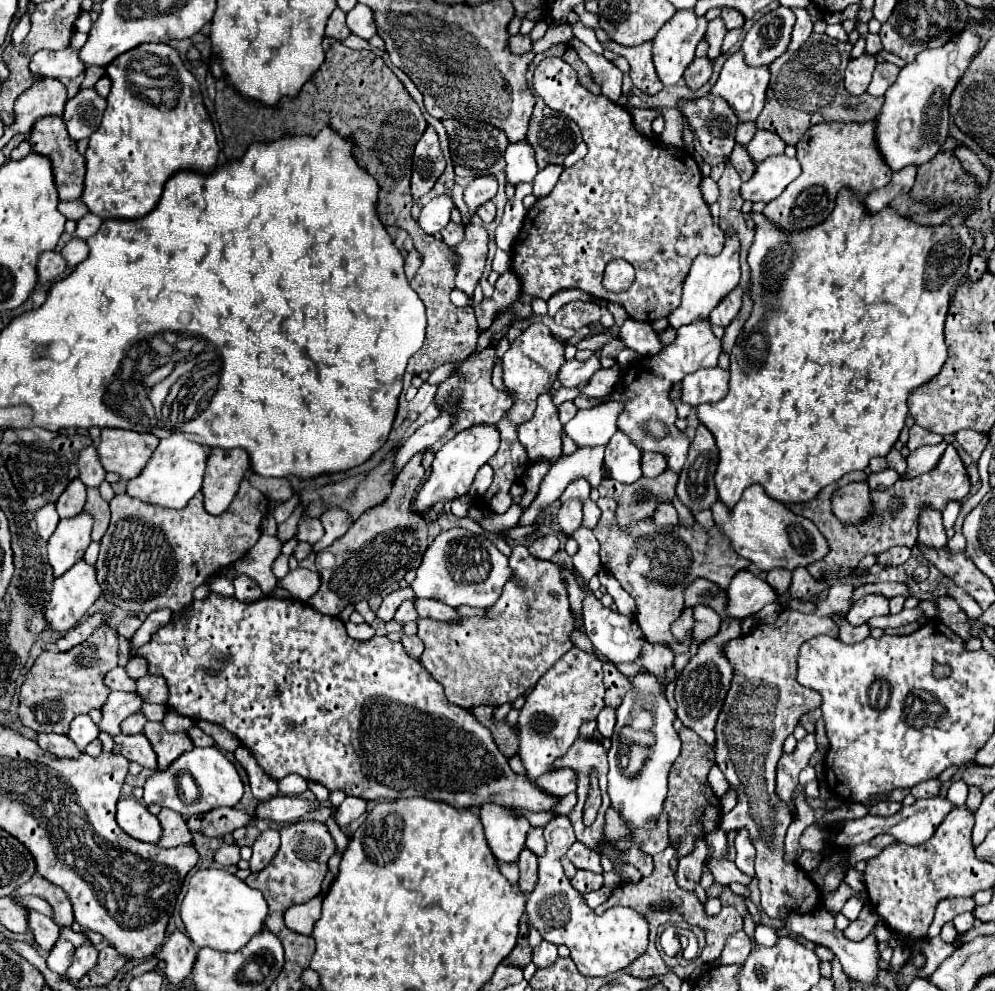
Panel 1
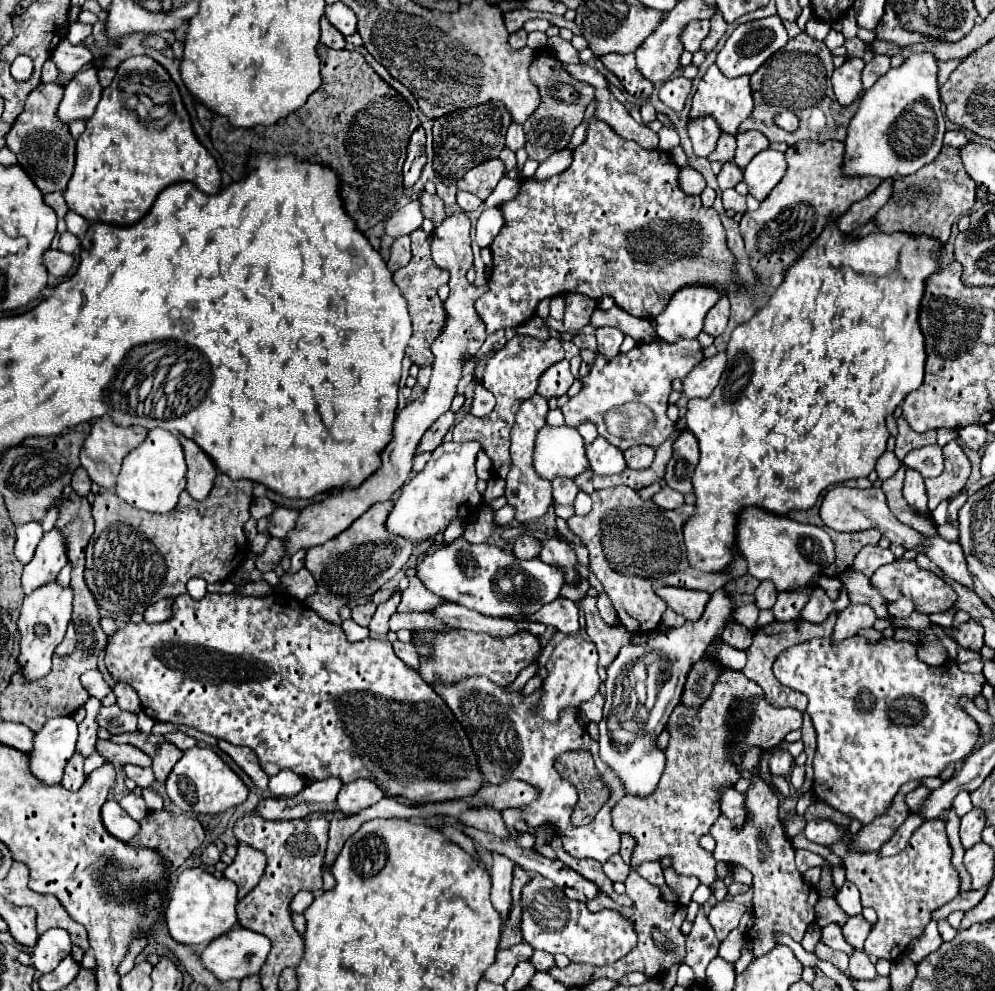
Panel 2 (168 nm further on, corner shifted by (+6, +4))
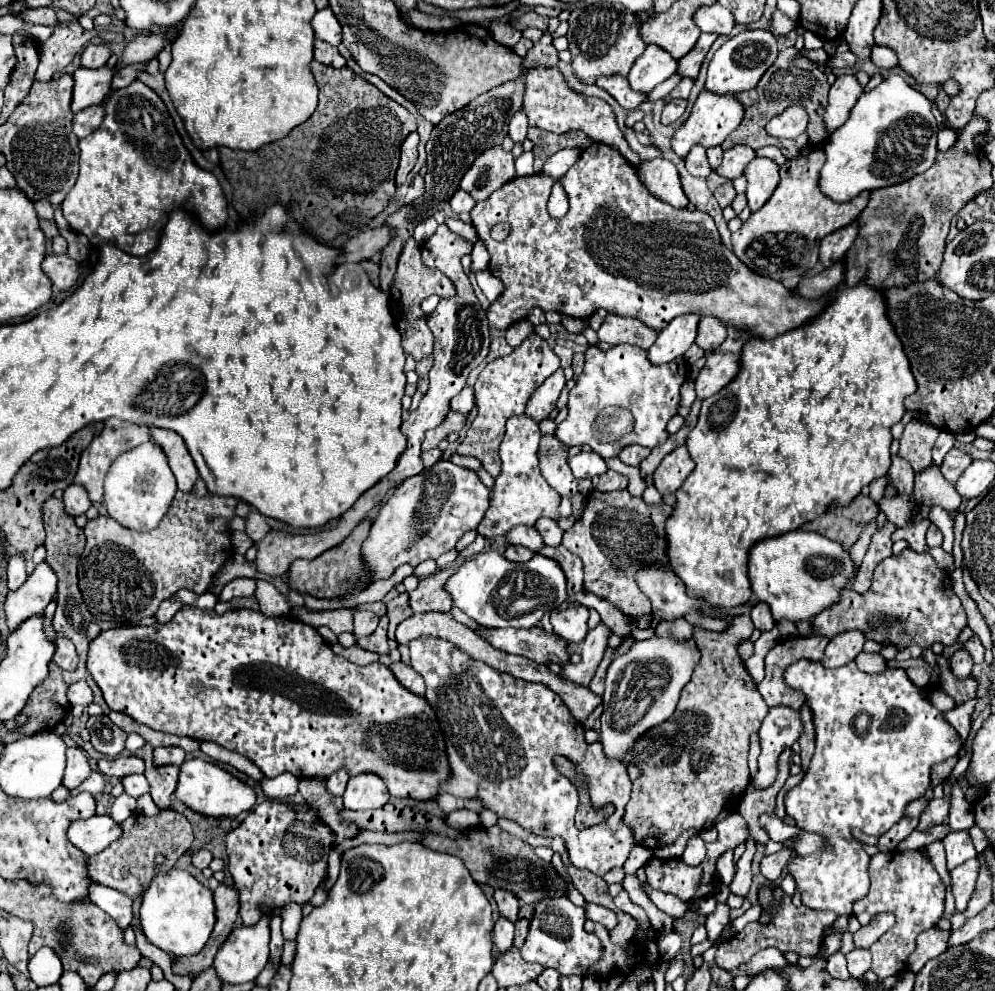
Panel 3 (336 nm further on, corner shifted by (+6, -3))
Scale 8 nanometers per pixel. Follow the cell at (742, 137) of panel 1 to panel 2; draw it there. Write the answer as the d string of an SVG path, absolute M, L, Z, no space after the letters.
M722 134L720 136L720 142L718 142L718 148L712 156L708 156L710 162L714 160L720 160L720 162L730 162L734 158L734 150L736 150L736 136L732 134Z

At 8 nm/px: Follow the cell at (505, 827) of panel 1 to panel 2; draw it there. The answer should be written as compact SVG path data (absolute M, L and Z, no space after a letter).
M498 852L492 854L492 904L496 906L496 910L500 910L502 918L508 918L508 910L510 910L510 884L512 884L512 870L514 870L514 862Z

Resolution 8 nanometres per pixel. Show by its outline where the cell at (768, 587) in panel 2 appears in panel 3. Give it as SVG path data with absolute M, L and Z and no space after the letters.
M758 603L752 607L750 611L750 617L754 621L754 627L758 631L770 631L774 627L774 621L772 621L772 613L768 613L768 605L764 603Z

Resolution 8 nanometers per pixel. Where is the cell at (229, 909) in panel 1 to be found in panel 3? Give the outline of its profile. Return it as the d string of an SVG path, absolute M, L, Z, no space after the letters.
M172 867L166 873L160 871L142 897L140 921L146 939L158 949L176 957L196 955L206 945L212 933L212 925L216 923L212 891L184 869Z

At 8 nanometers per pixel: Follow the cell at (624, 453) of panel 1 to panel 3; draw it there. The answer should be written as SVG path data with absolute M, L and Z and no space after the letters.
M582 451L580 455L570 457L568 463L570 463L570 469L572 469L572 473L574 473L576 479L596 477L596 475L608 471L604 459L602 459L598 453L594 453L594 451L588 451L588 453Z

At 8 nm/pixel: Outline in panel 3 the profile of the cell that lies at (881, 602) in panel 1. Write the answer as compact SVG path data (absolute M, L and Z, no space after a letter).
M848 631L848 633L840 633L836 635L826 651L824 651L824 657L820 659L820 663L826 667L826 669L838 669L850 661L854 661L854 657L862 651L862 645L864 645L864 635L862 633L856 633L856 631Z

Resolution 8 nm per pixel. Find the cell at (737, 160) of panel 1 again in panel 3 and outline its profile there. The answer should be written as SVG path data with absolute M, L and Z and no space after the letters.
M726 181L724 185L720 185L720 187L714 191L714 197L716 197L716 201L720 203L720 207L730 205L732 199L736 197L736 191L734 191L734 187L732 187L732 181Z

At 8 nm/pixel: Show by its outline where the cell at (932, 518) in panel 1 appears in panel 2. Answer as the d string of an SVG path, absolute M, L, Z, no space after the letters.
M910 470L906 472L906 480L904 480L904 498L908 502L908 506L920 514L930 514L928 510L928 496L926 496L926 490L924 490L924 478L916 472L916 470Z

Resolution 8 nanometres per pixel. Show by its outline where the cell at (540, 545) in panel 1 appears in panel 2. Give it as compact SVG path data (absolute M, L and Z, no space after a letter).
M518 536L516 542L514 542L514 556L518 560L530 560L530 558L536 558L540 554L540 540L534 538L534 536Z

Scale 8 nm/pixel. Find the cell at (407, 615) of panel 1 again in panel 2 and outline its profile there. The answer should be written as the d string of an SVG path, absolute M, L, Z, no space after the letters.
M416 576L410 578L410 586L402 592L402 602L398 604L398 612L424 612L432 606L438 606L442 598L436 598L430 590L424 588L422 582L418 582Z

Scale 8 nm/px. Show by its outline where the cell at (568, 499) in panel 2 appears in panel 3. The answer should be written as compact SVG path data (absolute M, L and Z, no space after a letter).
M542 435L538 459L542 477L548 485L552 485L552 489L556 489L562 497L572 497L578 493L578 483L568 467L568 447L562 445L556 435Z

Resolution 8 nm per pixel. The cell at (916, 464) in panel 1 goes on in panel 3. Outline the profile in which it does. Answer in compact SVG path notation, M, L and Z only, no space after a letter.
M932 465L930 471L924 471L922 475L916 475L914 499L920 505L926 505L926 507L940 505L946 511L948 509L959 509L962 503L956 489L952 489L952 483L948 483L942 477L940 467L936 467L936 465Z

